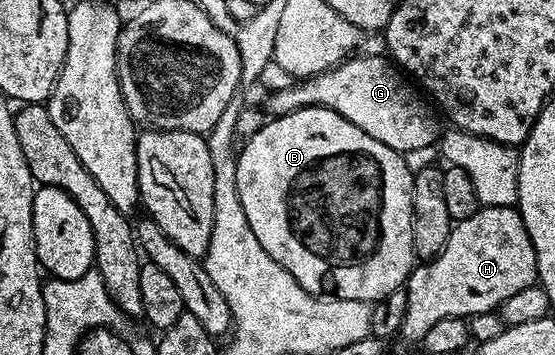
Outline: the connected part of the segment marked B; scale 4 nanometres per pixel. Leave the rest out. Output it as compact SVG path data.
M303 107L289 115L274 117L266 121L261 131L248 138L240 147L237 155L237 187L239 200L243 200L243 212L247 212L247 224L251 224L251 232L255 232L255 240L263 244L267 256L275 260L297 283L309 294L332 296L343 300L359 300L370 304L377 303L396 290L402 289L409 281L409 275L415 269L413 253L413 209L411 208L411 188L414 173L409 171L405 163L405 155L392 150L387 144L380 143L369 136L362 128L356 127L350 120L329 110L327 107Z

